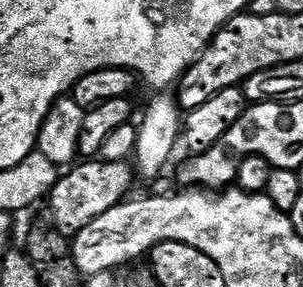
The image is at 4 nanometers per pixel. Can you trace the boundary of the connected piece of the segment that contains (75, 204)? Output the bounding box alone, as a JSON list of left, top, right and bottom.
[47,161,135,237]

